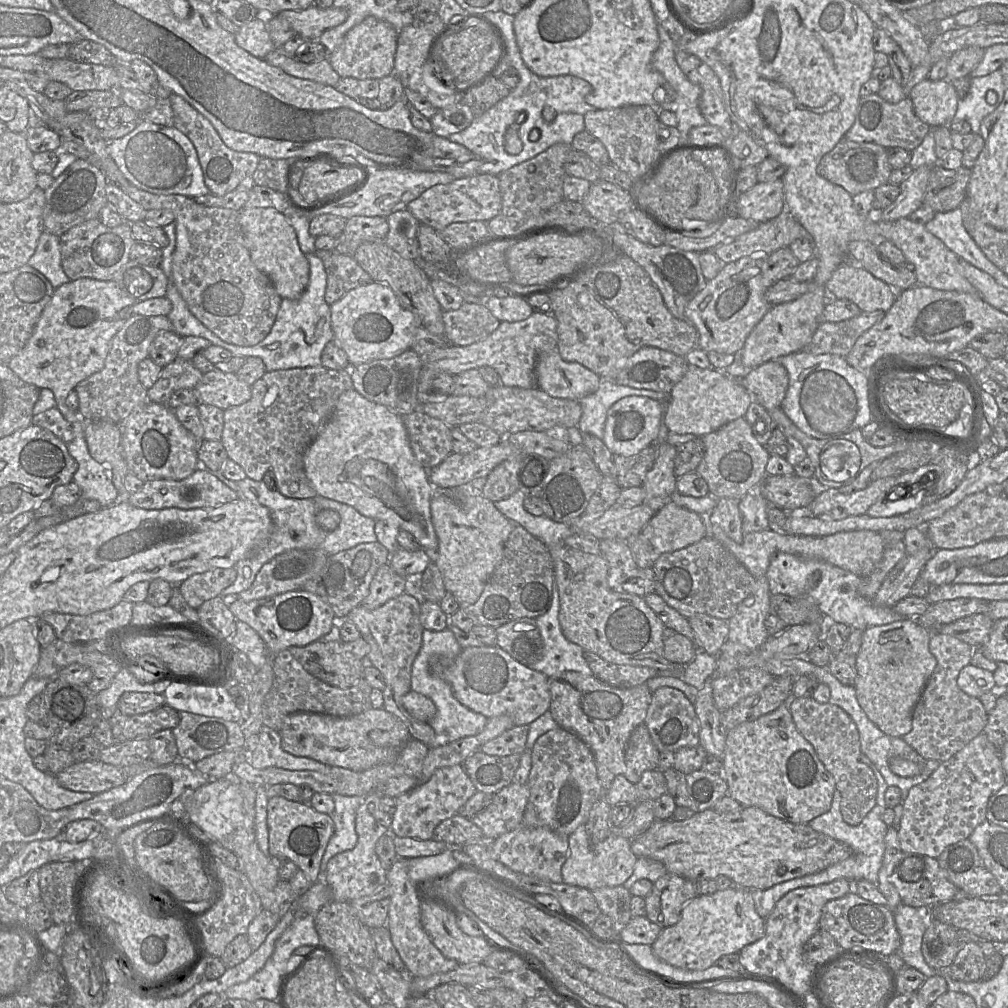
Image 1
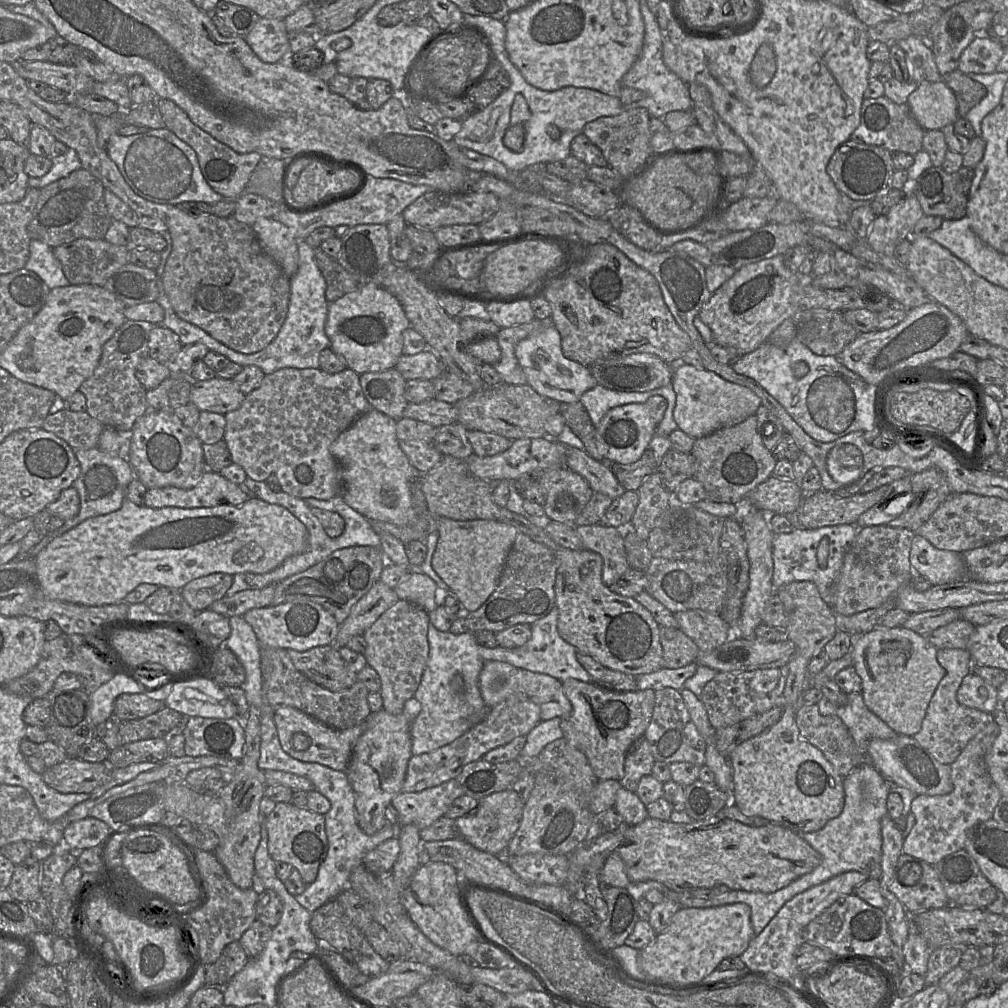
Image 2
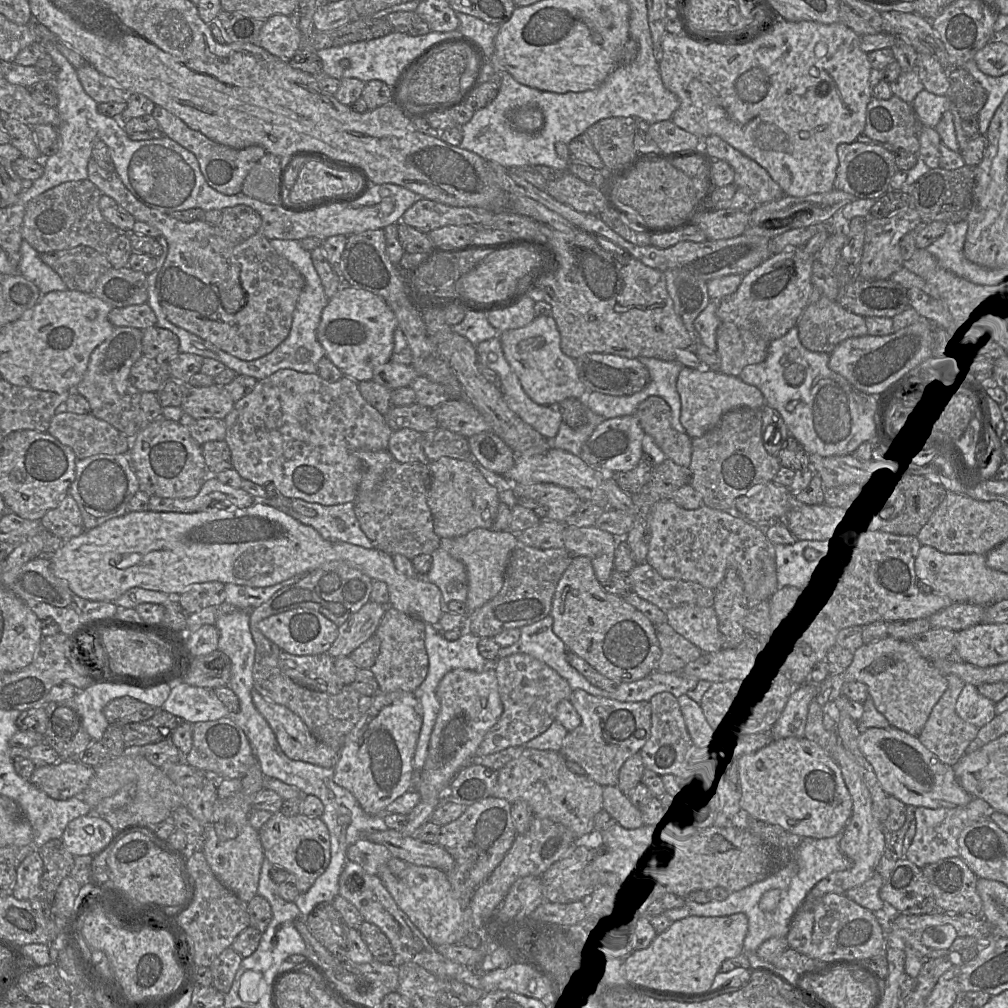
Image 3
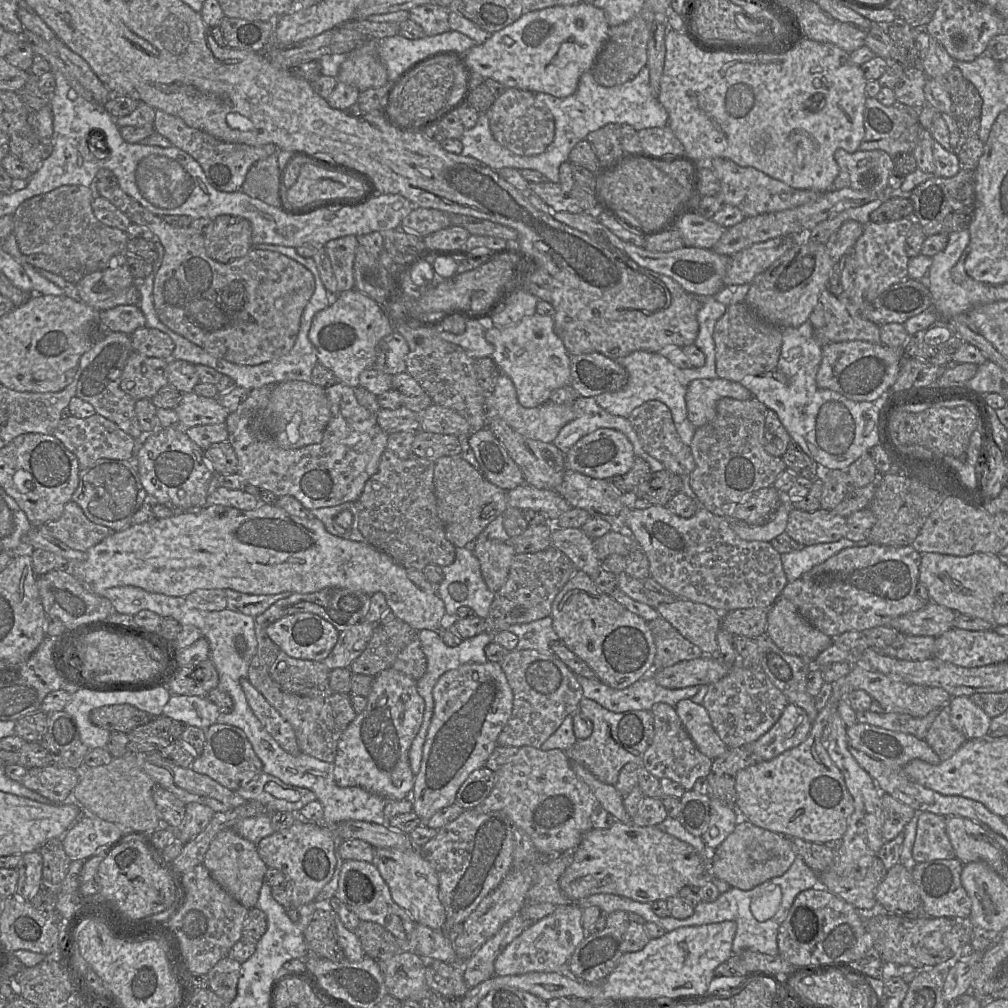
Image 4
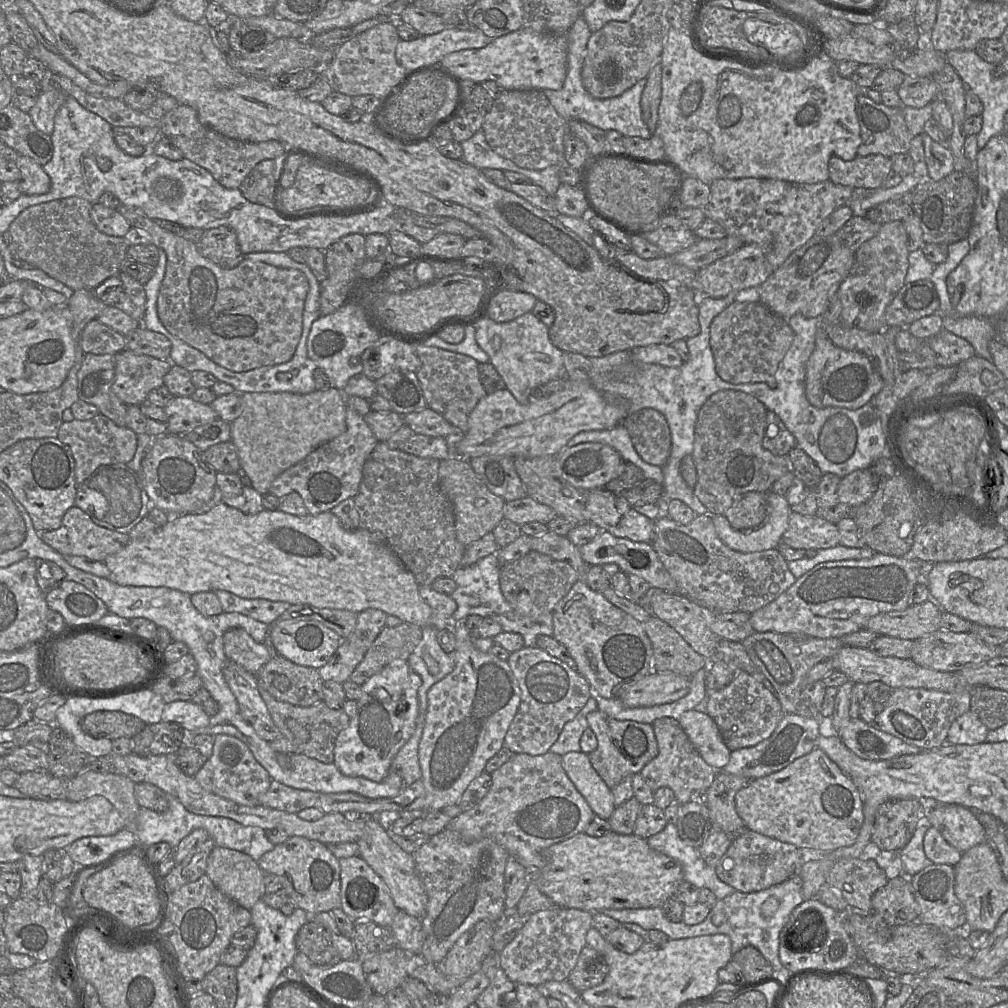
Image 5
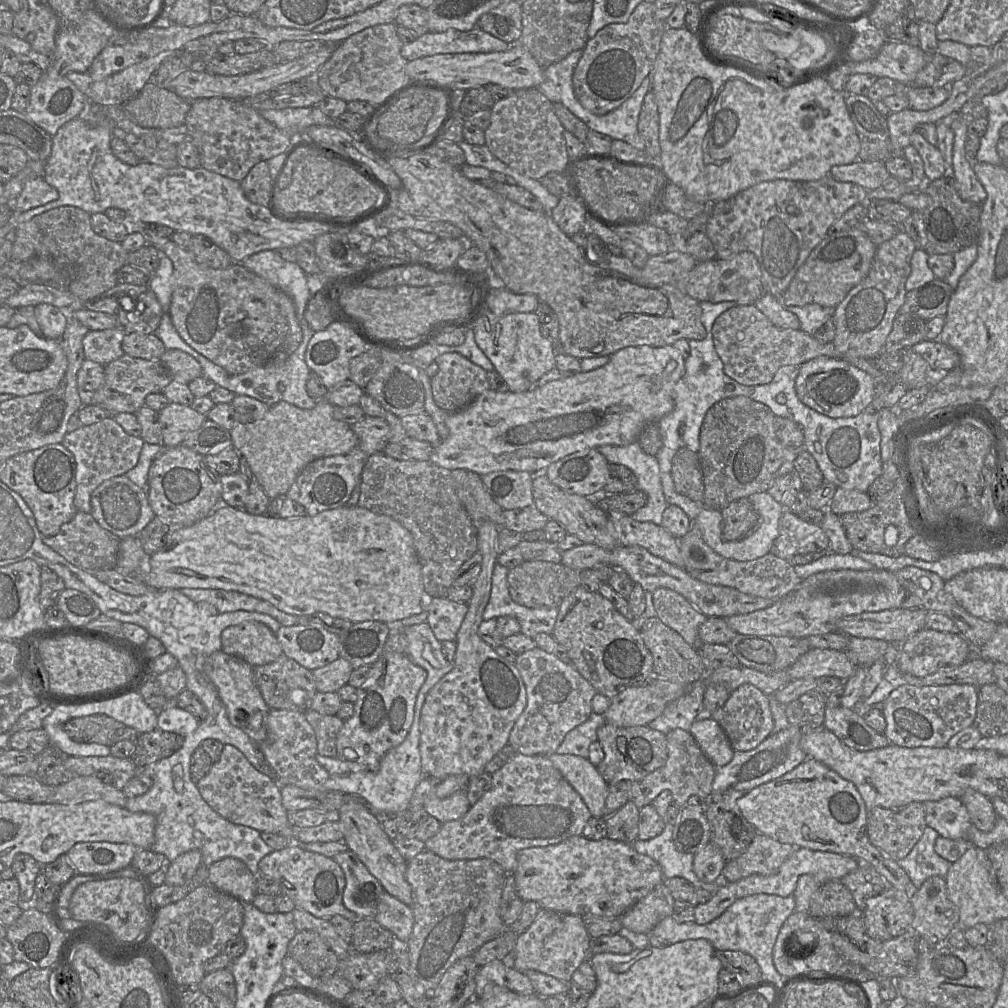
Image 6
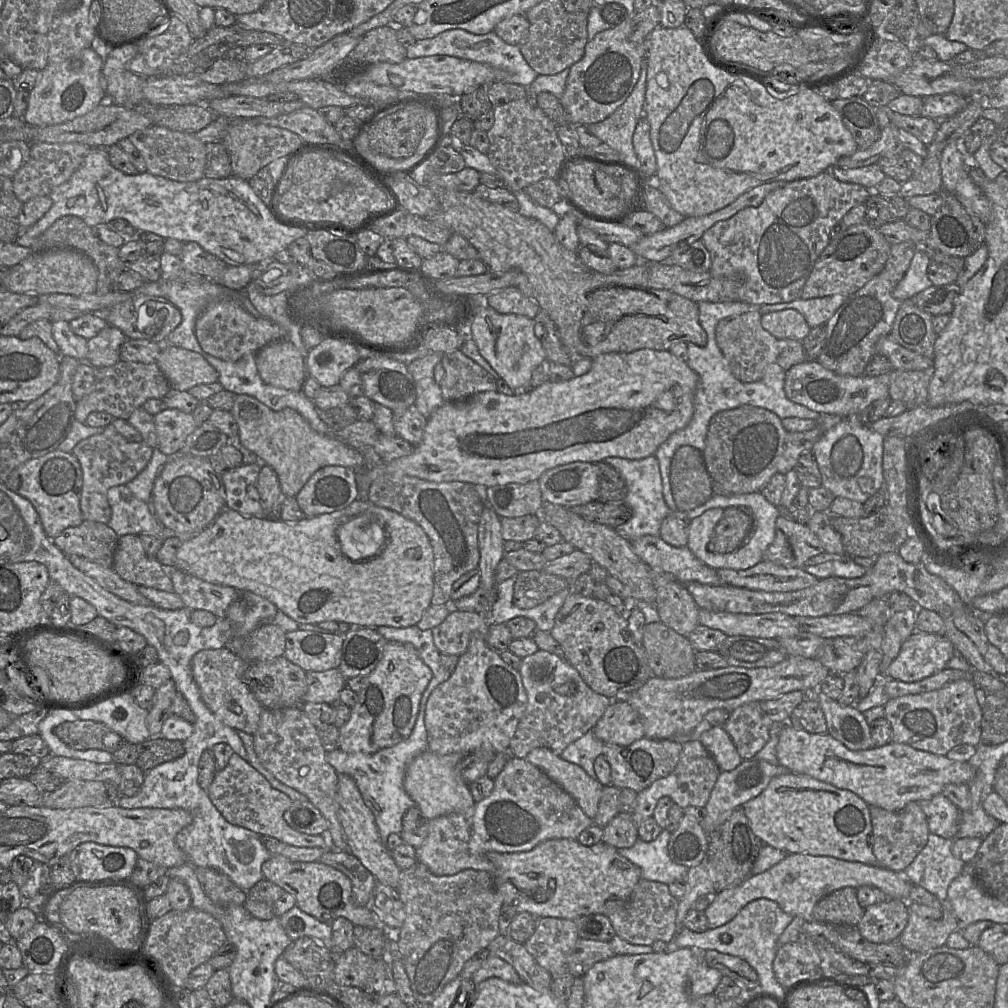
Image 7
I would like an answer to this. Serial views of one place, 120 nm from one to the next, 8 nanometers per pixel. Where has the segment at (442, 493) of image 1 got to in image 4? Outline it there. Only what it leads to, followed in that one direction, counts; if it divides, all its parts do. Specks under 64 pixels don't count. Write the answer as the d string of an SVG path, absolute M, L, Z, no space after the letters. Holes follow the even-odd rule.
M475 540L470 547L480 562L481 573L487 587L496 593L505 584L516 555L510 540L507 542Z

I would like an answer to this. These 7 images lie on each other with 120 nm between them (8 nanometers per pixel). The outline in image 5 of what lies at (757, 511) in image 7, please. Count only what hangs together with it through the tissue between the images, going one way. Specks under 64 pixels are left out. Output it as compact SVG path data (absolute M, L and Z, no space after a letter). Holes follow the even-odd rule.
M772 491L767 493L767 517L765 521L751 529L739 531L729 521L724 523L724 530L729 537L726 540L719 531L721 541L730 549L740 553L760 552L776 549L787 530L790 505L786 497Z

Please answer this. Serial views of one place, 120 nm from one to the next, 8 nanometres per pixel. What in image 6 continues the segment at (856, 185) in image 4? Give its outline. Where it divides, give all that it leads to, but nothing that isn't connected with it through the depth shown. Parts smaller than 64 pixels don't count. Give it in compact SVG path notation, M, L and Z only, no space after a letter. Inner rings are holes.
M856 160L851 164L833 166L830 176L838 182L855 183L866 190L875 190L882 187L890 174L883 161Z

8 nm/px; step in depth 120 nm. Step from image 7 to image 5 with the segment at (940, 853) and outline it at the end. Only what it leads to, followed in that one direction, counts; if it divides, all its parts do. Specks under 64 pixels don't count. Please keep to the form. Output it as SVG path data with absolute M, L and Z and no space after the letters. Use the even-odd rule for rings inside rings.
M923 819L907 845L900 851L901 873L907 878L911 878L919 871L933 864L929 860L923 849L923 840L927 829L930 827L928 821Z

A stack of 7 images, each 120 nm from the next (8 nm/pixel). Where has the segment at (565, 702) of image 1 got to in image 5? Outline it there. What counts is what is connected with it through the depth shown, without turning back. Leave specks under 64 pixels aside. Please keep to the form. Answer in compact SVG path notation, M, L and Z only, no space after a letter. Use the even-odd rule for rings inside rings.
M600 710L588 713L587 721L598 742L597 748L587 755L593 768L611 790L625 776L640 773L658 754L658 744L651 724L617 720Z

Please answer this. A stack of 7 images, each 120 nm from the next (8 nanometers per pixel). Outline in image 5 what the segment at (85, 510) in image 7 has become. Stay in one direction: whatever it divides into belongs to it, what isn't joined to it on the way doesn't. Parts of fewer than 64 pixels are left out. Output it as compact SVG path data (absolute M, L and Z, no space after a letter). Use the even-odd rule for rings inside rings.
M100 413L90 420L74 419L64 422L57 438L71 449L78 485L82 484L100 466L129 463L134 458L137 449L137 434L134 431L128 427L117 426Z

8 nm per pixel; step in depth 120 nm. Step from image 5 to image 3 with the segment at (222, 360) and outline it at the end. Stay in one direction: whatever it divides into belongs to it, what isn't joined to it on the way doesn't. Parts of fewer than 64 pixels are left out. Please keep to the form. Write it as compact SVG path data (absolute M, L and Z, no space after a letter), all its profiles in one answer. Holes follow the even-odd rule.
M93 158L88 162L87 171L88 179L103 195L113 198L136 221L157 228L166 238L168 254L157 276L156 289L161 307L172 324L244 361L255 360L271 353L288 337L293 314L305 286L305 279L287 259L277 253L270 240L262 233L258 231L245 241L233 244L218 235L217 226L204 220L184 222L170 214L147 207L128 190L116 171L104 170ZM239 290L245 296L245 305L236 313L227 313L222 304L224 296L239 295Z

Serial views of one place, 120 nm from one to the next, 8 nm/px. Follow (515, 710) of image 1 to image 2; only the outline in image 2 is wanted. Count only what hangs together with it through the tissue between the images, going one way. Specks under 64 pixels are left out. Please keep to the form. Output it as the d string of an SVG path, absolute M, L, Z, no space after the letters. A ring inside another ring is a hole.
M486 661L480 672L479 685L481 696L488 709L498 705L512 694L524 693L540 707L542 721L555 717L568 718L573 710L571 702L564 694L561 681L546 674L515 667L507 662Z

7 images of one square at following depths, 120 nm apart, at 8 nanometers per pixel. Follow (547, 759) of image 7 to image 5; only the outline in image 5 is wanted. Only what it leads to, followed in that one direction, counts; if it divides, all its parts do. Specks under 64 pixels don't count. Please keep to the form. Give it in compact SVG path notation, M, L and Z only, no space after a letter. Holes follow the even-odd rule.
M569 752L562 756L562 765L592 811L608 820L616 808L613 794L593 768L588 755L583 752Z

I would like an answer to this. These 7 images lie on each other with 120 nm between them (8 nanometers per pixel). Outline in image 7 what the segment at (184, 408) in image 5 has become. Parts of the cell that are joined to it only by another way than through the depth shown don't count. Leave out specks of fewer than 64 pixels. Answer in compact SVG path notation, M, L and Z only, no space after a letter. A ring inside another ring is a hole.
M165 408L153 416L159 449L168 457L180 453L187 437L195 430L196 423L190 413Z

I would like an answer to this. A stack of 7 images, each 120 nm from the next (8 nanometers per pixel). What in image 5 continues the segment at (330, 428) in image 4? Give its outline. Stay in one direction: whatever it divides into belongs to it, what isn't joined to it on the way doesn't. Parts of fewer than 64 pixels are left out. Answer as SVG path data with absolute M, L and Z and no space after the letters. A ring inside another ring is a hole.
M346 409L346 431L313 450L306 458L282 472L271 484L269 493L277 498L298 493L309 515L317 515L342 501L357 495L362 481L363 467L379 441L363 416Z

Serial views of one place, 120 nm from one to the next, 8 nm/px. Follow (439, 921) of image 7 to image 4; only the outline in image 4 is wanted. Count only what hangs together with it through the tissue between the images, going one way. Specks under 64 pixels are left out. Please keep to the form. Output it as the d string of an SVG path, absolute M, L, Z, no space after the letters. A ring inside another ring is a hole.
M468 809L439 828L433 838L416 849L436 871L438 895L446 915L444 932L448 936L452 938L457 933L480 902L512 869L514 847L514 825L506 813L479 813Z

